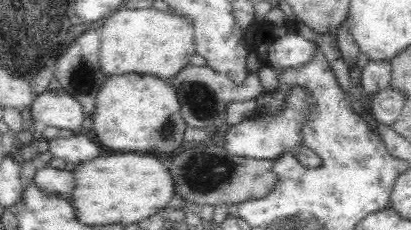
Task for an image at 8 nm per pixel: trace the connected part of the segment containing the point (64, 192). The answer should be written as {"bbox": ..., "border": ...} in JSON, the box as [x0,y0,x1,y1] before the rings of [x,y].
{"bbox":[32,164,74,201],"border":[[[38,164],[32,182],[46,194],[54,194],[67,201],[71,199],[74,179],[73,173],[68,170],[54,168],[50,164]]]}

